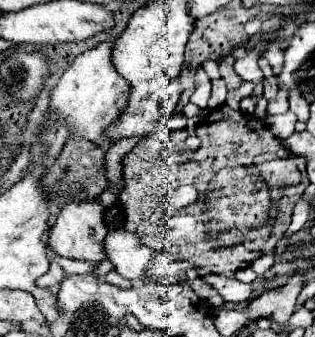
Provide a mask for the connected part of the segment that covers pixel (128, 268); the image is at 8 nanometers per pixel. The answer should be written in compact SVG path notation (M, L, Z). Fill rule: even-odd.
M115 229L105 237L105 255L113 263L113 271L117 271L123 279L137 281L143 277L153 251L145 247L135 233Z

